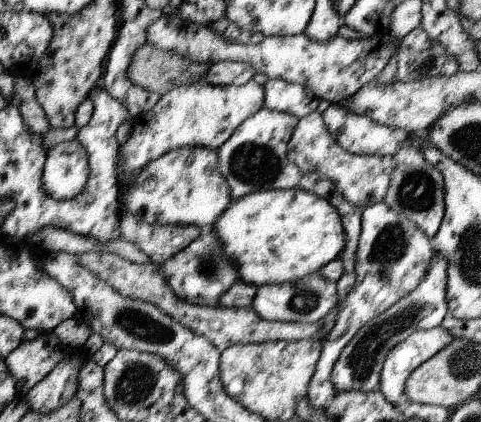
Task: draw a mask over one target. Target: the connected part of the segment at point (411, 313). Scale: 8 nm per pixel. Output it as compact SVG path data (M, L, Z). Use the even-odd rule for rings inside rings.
M435 252L419 286L399 299L399 302L395 302L391 308L384 310L383 314L363 324L359 332L349 340L349 344L339 355L339 360L335 362L331 373L335 393L351 392L351 390L361 390L361 392L376 390L379 386L383 363L389 352L399 342L407 340L414 331L429 330L439 326L447 313L447 258Z

